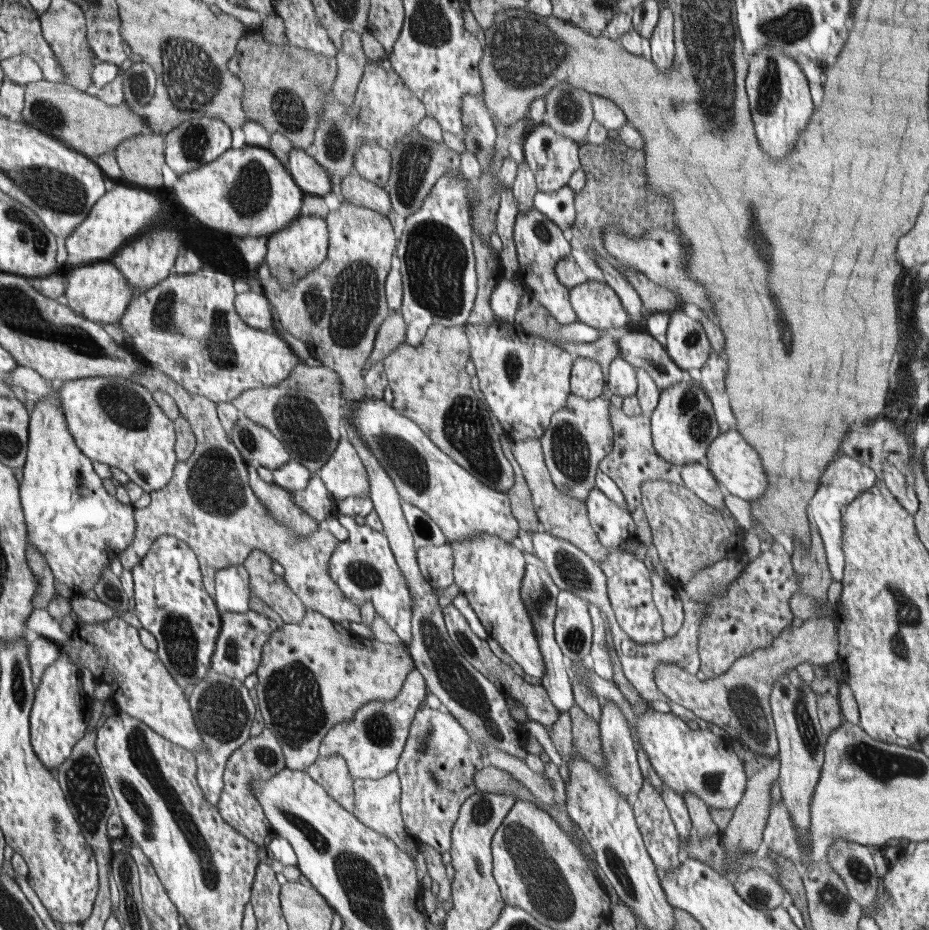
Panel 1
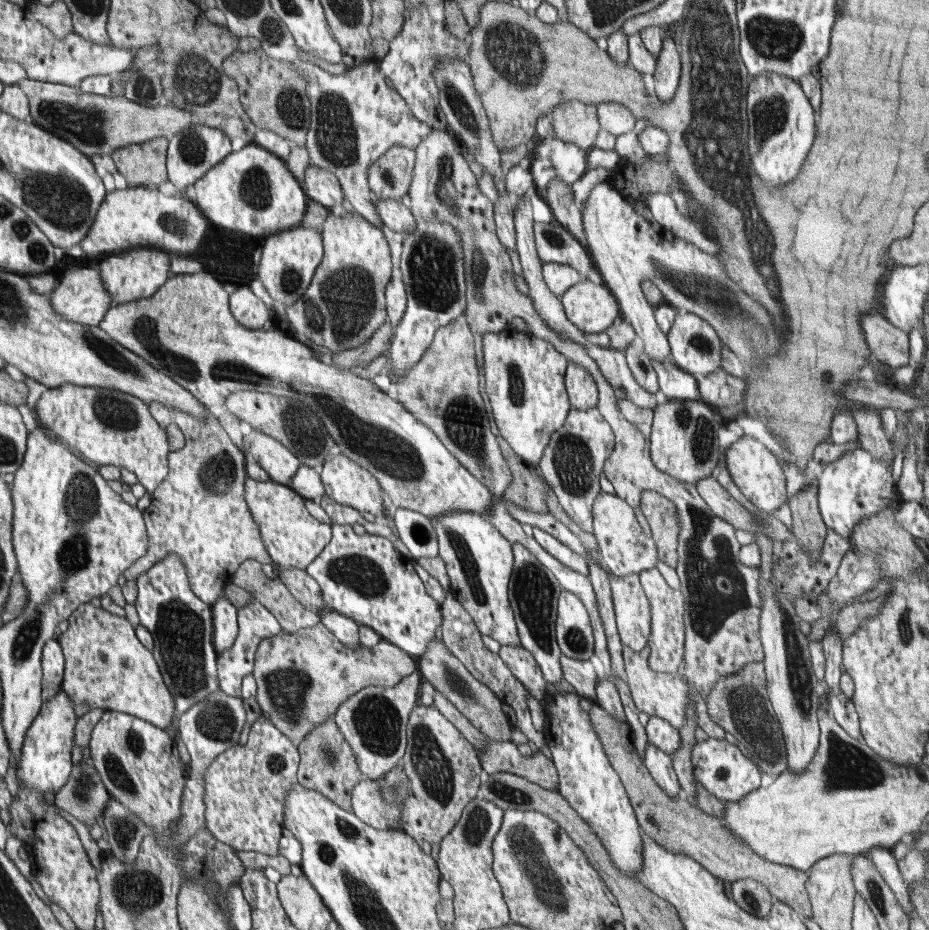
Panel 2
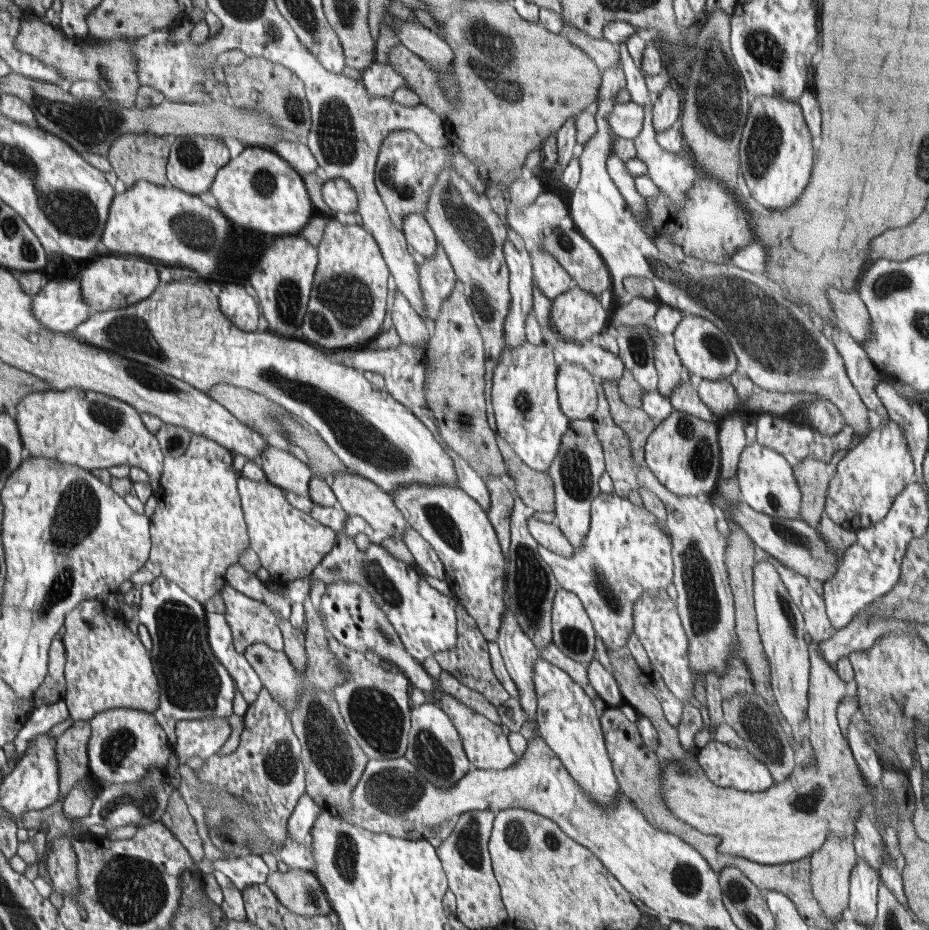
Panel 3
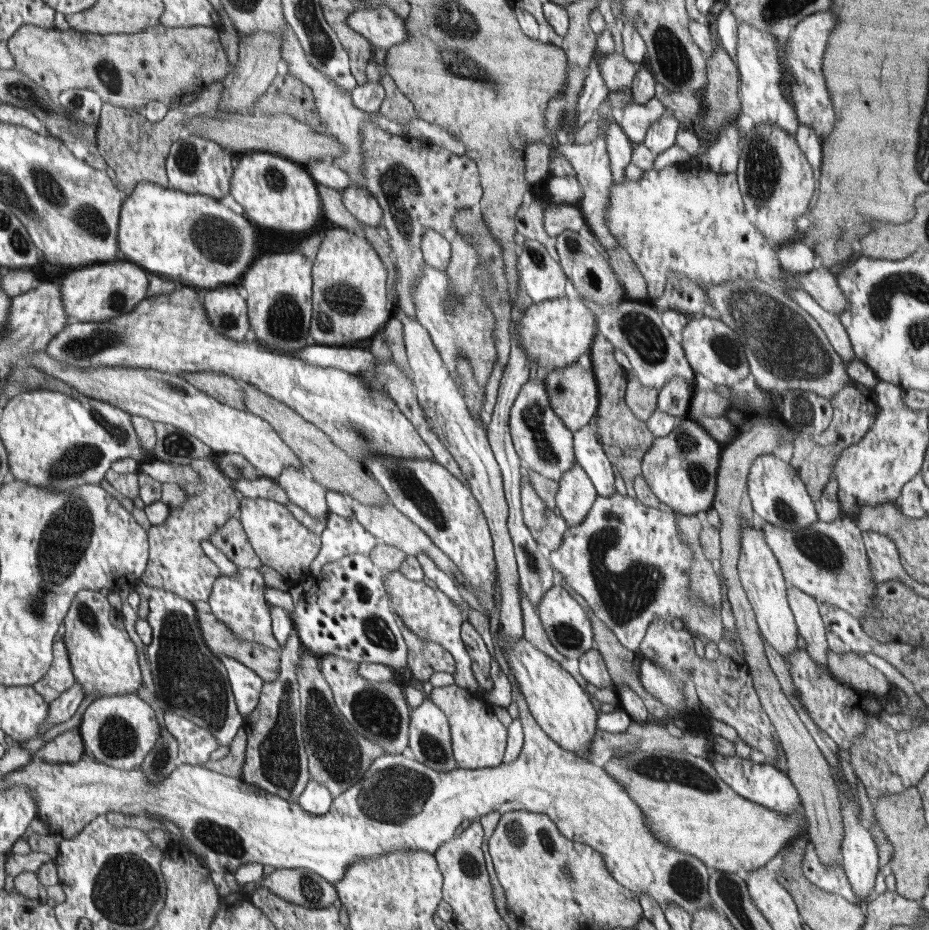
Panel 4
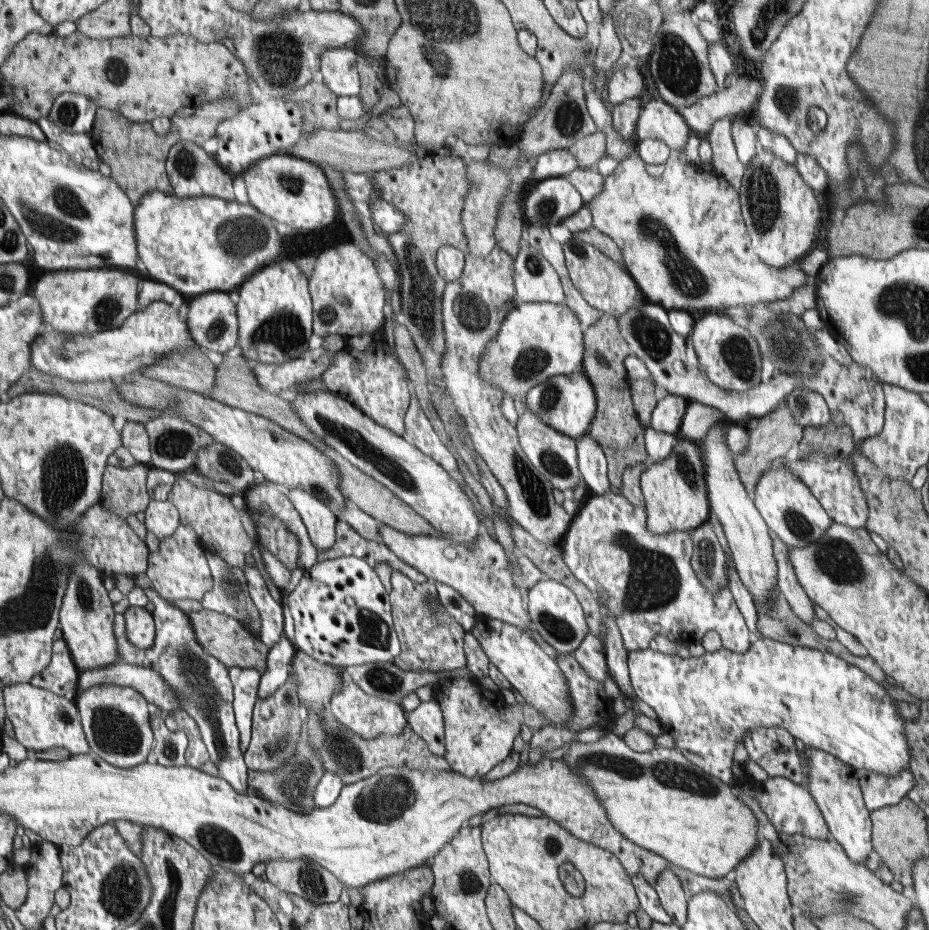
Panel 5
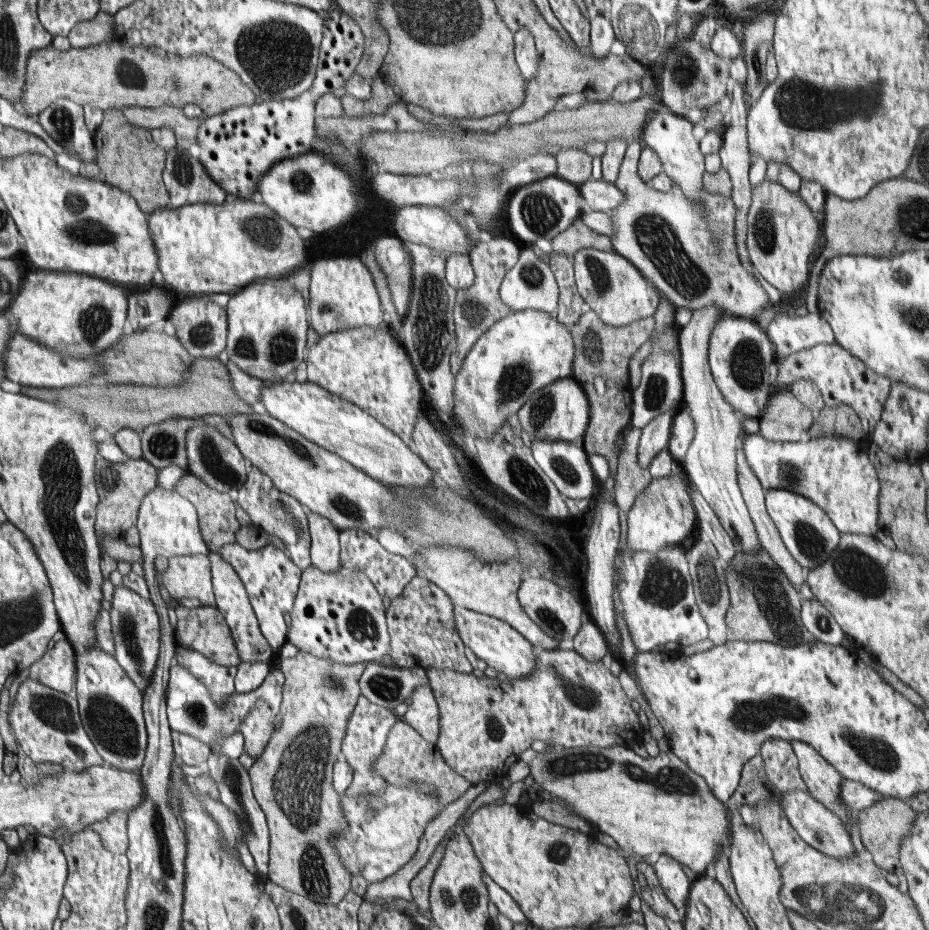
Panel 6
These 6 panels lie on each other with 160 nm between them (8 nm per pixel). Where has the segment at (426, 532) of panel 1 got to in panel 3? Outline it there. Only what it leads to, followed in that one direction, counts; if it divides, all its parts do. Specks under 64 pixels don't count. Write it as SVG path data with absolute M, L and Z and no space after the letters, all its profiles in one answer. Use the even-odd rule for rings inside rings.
M409 522L402 540L413 554L414 563L424 569L428 575L445 580L445 568L438 553L427 540L424 540L423 536L420 536L419 532L409 525Z

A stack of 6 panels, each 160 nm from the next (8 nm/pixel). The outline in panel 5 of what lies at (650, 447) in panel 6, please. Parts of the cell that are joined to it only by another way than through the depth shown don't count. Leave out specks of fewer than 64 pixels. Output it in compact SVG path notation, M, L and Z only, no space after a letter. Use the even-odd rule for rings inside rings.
M666 393L662 396L662 400L657 401L648 426L656 432L677 434L681 426L680 421L689 402L688 399L682 396Z

